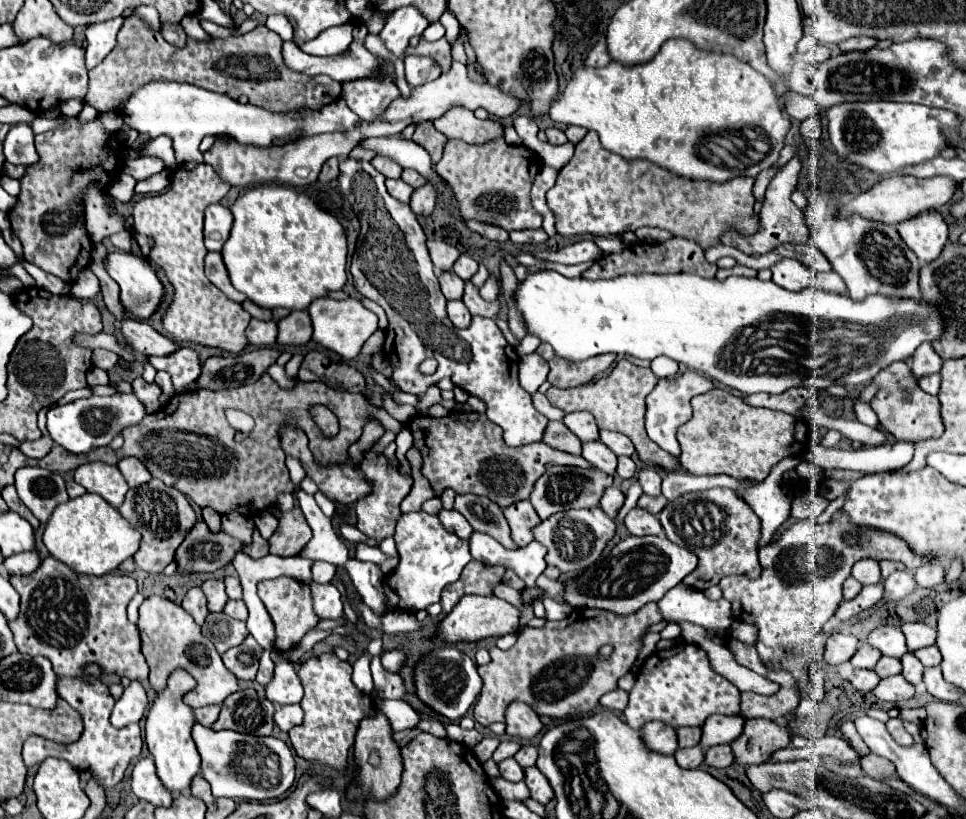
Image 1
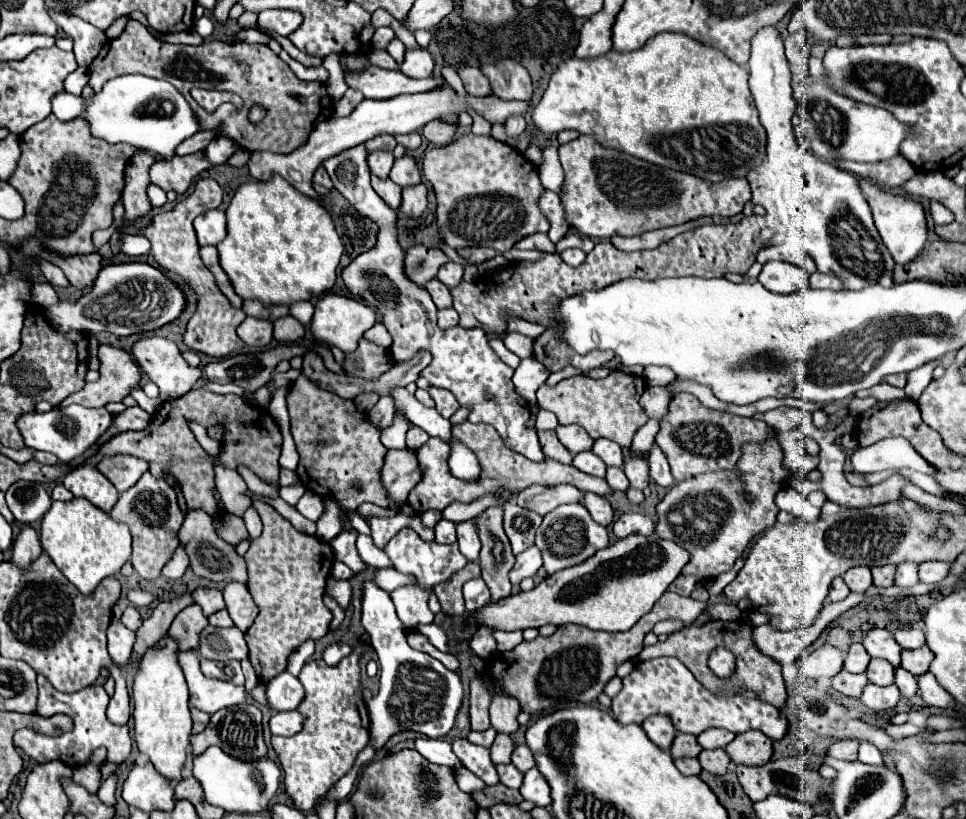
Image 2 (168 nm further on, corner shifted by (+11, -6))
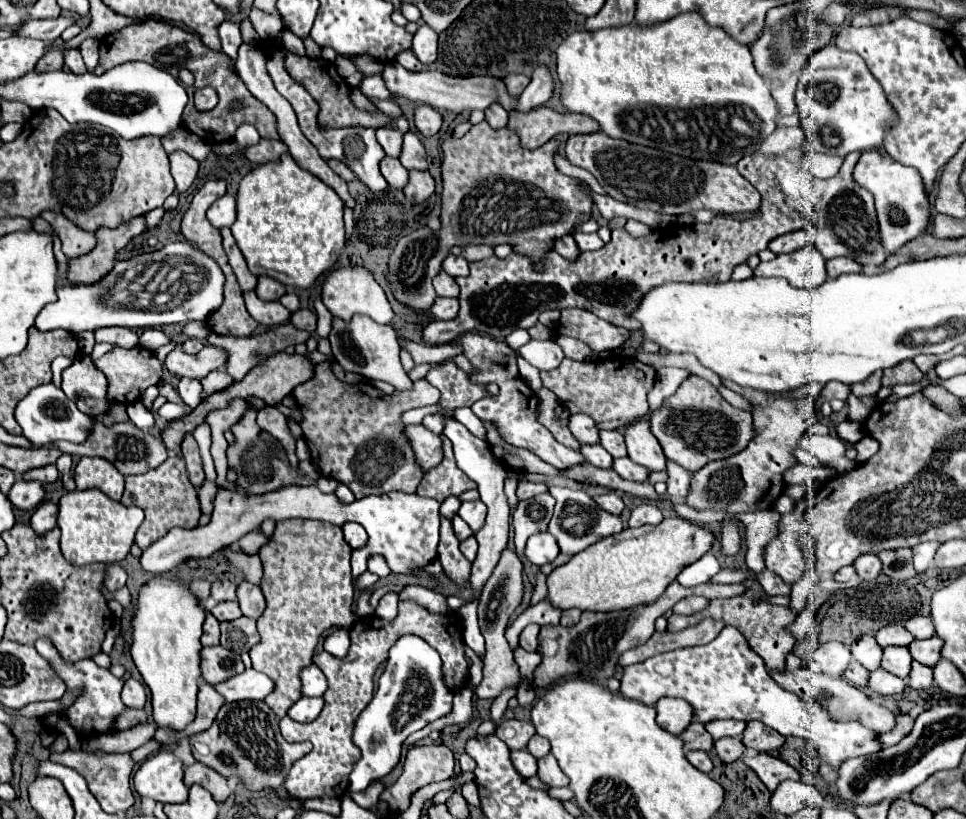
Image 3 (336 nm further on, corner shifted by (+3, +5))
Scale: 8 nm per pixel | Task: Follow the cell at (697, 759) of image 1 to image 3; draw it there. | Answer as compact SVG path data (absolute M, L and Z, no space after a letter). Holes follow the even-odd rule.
M687 751L687 761L691 765L695 765L703 773L709 773L711 767L713 767L713 763L711 763L711 759L709 759L709 755L705 751Z

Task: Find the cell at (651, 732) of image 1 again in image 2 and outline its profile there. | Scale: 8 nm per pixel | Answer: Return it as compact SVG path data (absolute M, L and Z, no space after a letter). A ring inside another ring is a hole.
M649 716L641 726L647 732L647 736L651 738L651 742L655 742L659 748L663 748L663 750L671 748L671 742L673 742L677 730L673 728L673 724L667 716Z

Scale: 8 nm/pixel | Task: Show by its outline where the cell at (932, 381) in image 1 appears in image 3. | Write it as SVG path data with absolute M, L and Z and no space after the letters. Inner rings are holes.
M917 355L913 361L915 361L915 365L921 369L921 373L927 375L929 369L933 369L939 361L943 361L943 359L947 359L947 357L949 357L949 355Z

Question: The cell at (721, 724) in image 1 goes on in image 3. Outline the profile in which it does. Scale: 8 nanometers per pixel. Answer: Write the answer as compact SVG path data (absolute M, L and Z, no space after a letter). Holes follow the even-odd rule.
M711 721L705 725L705 729L711 733L713 739L721 739L721 737L735 737L741 735L745 729L743 721Z

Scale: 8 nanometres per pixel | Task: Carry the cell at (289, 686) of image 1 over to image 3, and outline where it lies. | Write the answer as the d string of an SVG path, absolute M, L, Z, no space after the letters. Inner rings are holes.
M309 665L301 669L301 695L303 697L321 697L327 689L327 679L319 667Z

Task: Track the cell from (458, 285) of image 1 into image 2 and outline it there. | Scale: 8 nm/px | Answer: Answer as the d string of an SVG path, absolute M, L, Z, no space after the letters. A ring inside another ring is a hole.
M437 278L429 280L425 284L425 290L431 294L431 298L433 298L433 302L435 302L437 308L449 308L453 304L453 298L451 298L449 288L445 284L441 284Z

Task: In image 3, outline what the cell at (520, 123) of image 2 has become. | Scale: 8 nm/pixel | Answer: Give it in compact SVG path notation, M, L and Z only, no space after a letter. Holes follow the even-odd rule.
M539 65L531 77L531 83L525 87L523 95L517 97L517 109L521 113L527 113L533 107L541 107L551 97L551 93L553 93L553 79L549 71Z

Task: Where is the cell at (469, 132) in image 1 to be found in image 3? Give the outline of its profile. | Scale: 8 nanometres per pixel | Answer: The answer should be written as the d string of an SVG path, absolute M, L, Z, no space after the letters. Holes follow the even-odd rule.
M419 105L415 109L415 125L417 129L425 135L425 137L431 137L439 131L441 127L441 113L435 111L433 107L427 107L427 105Z

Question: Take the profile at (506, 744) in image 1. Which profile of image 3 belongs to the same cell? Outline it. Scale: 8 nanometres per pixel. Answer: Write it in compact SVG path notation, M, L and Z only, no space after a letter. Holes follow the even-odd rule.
M509 719L509 721L501 721L499 723L497 735L499 735L501 741L505 741L505 745L511 751L517 751L517 749L525 749L527 741L535 735L535 727L529 721Z

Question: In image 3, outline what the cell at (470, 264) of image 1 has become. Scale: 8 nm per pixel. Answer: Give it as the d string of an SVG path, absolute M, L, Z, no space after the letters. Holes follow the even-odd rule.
M449 255L449 257L443 261L443 271L449 273L451 277L465 277L465 275L469 275L469 263L467 263L467 259L463 259L463 257Z

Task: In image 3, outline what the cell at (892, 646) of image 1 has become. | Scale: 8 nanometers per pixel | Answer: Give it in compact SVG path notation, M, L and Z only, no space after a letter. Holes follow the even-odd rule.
M885 625L875 633L875 639L881 647L889 647L889 645L907 647L915 637L903 625Z

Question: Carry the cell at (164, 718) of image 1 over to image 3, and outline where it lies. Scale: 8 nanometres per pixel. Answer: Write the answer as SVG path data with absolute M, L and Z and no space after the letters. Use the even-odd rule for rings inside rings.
M155 577L139 591L129 653L151 691L153 721L157 727L183 731L195 719L203 621L205 607L201 607L193 593L177 579Z

